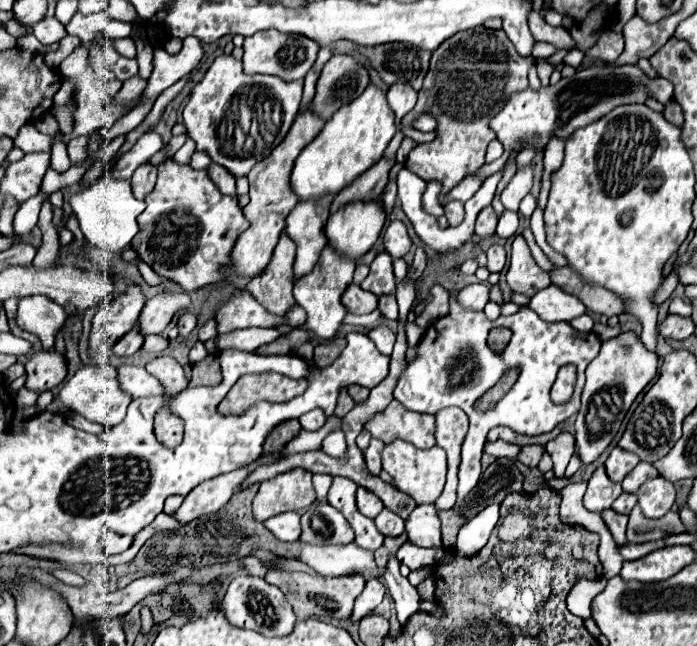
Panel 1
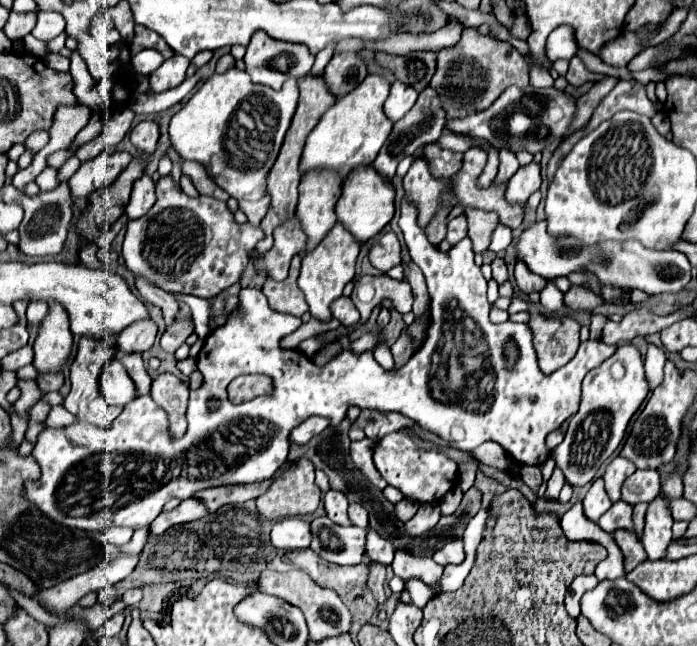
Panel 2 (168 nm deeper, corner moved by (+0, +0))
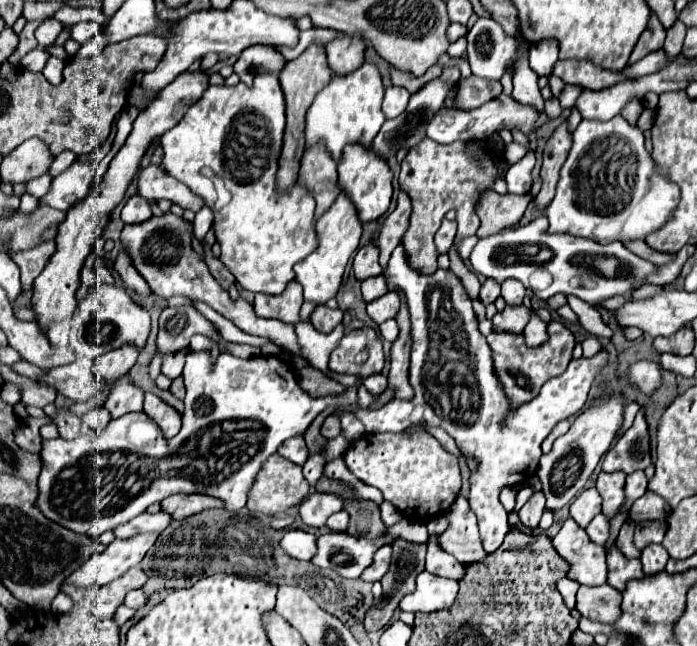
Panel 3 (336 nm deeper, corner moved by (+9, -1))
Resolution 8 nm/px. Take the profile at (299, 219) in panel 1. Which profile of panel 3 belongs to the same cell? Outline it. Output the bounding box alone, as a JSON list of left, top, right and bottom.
[297,146,341,220]

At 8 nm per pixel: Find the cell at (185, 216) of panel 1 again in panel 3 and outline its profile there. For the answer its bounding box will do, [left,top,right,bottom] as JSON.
[121,212,299,354]

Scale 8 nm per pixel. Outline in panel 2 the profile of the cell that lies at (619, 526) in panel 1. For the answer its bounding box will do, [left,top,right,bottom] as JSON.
[614,529,646,573]

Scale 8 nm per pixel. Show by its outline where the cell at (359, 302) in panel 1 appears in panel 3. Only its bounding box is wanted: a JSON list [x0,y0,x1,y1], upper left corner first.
[311,306,343,332]

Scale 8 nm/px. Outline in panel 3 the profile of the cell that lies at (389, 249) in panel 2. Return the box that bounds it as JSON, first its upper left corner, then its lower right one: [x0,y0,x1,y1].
[353,242,383,280]

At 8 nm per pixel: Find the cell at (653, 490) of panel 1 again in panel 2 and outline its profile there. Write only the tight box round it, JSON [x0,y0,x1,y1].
[642,497,672,561]

